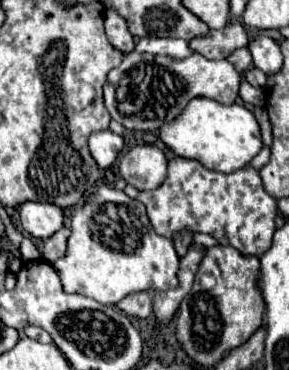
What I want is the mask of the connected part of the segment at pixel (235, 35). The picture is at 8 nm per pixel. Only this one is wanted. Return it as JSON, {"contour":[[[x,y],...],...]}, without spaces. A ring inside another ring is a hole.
{"contour":[[[229,21],[219,31],[209,31],[205,37],[191,39],[193,51],[205,55],[207,59],[227,59],[235,49],[245,45],[249,45],[249,37],[239,21]]]}

